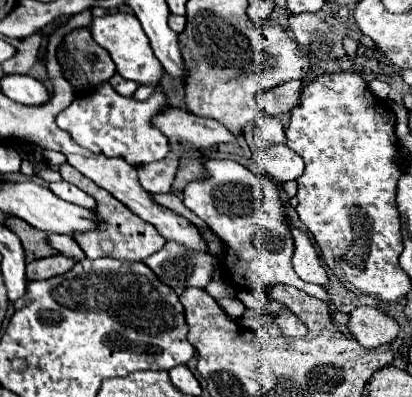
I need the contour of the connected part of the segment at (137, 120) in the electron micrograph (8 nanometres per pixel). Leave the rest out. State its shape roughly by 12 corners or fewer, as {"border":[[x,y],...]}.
{"border":[[108,81],[80,93],[58,117],[84,149],[146,165],[168,155],[152,117],[168,109]]}

